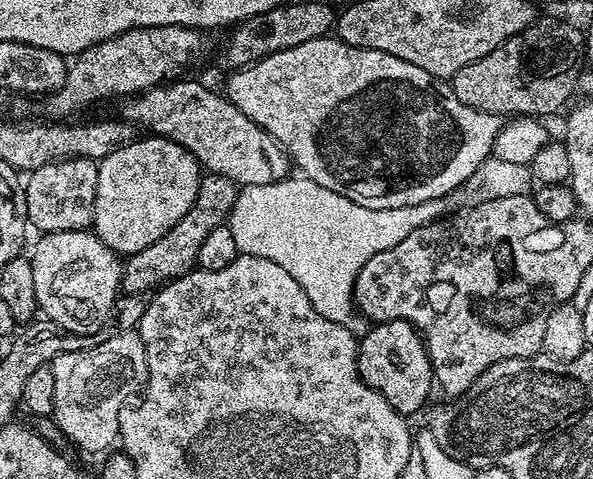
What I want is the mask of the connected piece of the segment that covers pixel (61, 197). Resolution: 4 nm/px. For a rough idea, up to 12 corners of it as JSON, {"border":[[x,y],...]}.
{"border":[[50,161],[25,177],[40,234],[90,230],[99,167]]}

